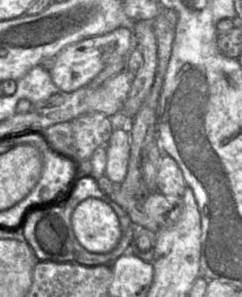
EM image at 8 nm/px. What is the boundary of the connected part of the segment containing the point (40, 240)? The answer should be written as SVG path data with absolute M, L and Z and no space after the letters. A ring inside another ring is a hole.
M86 175L83 176L80 179L80 181L76 184L69 199L65 201L63 204L55 206L46 211L34 212L26 223L23 235L25 242L31 247L39 261L55 261L60 263L63 260L76 259L81 262L95 265L111 265L122 254L132 254L130 250L130 245L134 235L135 228L136 226L133 224L126 211L116 202L112 201L111 198L108 197L108 195L106 195L99 189L96 179L89 175ZM87 198L97 198L106 202L108 205L112 207L112 209L119 218L121 238L118 245L108 253L98 254L87 251L78 242L74 234L71 224L72 213L78 206L78 204Z

